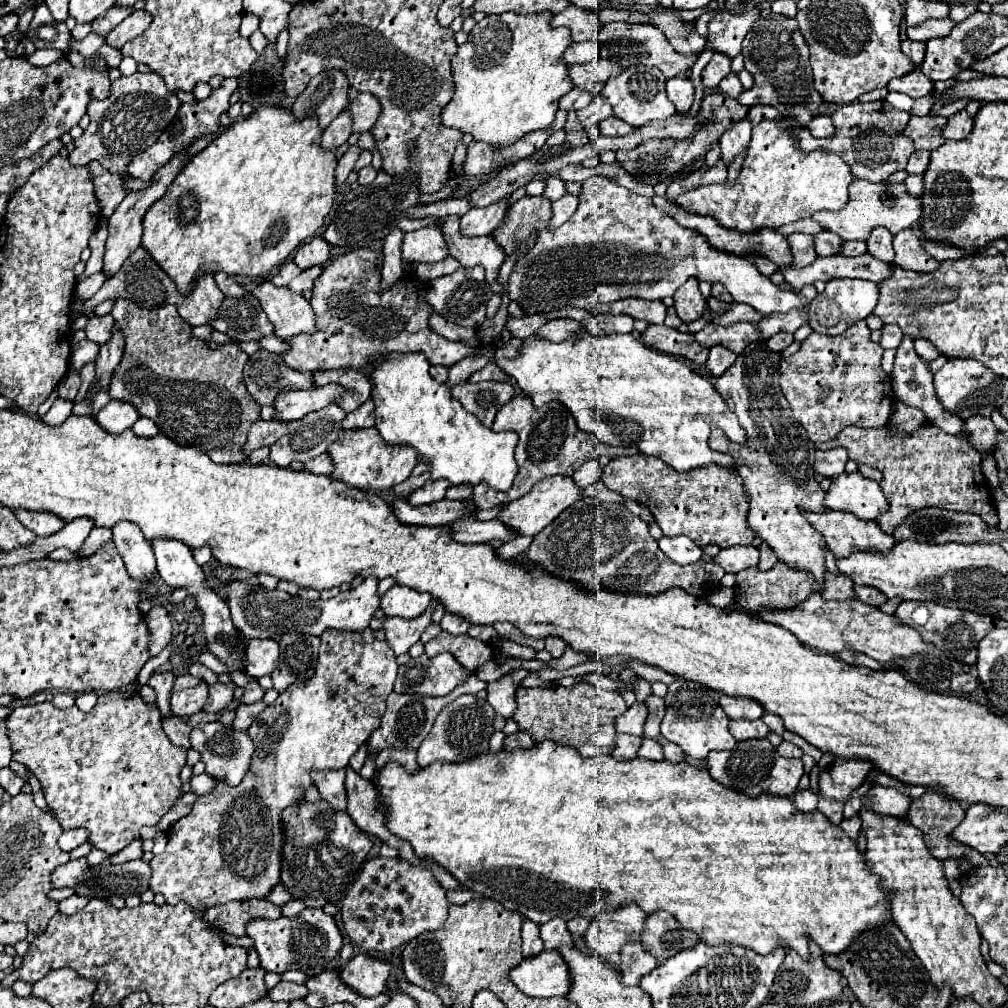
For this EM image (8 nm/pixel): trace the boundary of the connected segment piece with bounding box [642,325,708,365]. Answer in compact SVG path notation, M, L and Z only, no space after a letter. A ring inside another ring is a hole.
M648 325L648 329L642 333L642 343L646 347L654 347L656 351L670 353L674 357L686 357L698 365L706 361L708 349L696 343L692 333L680 333L678 329L666 327L666 325Z

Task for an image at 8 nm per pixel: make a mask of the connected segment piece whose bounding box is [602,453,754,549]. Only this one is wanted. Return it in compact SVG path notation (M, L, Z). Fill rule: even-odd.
M638 453L612 459L604 467L602 481L610 491L618 491L626 499L646 505L666 537L686 535L700 547L718 545L722 549L754 541L754 531L746 523L750 503L742 491L736 491L734 471L722 471L722 467L698 467L698 471L678 473L660 459Z

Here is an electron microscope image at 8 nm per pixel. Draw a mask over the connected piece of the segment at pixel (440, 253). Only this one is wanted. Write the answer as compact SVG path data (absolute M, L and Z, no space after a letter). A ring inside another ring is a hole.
M436 225L404 233L400 251L404 263L436 263L448 255L442 229Z

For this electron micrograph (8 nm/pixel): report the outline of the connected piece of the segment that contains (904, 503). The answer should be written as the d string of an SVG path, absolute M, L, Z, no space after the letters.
M848 427L842 429L836 439L818 443L816 447L846 447L852 461L856 461L856 457L864 457L870 467L878 467L882 471L884 479L880 487L890 503L890 509L886 515L882 515L882 519L876 519L876 523L884 533L892 535L894 527L902 525L913 511L936 505L952 511L978 513L990 525L998 523L998 513L992 505L992 495L980 469L980 453L972 447L966 447L962 439L948 435L938 427L926 427L926 431L918 431L918 435L910 435L910 439L886 439L886 435L882 435L882 429Z

